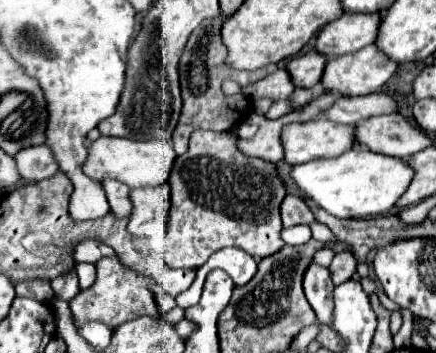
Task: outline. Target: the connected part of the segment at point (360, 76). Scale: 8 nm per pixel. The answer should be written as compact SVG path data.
M365 46L359 52L327 60L321 76L321 84L325 92L335 92L341 96L361 96L361 94L377 92L393 76L395 70L397 70L397 62L393 60L389 62L389 58L385 58L385 54L381 54L375 46Z

